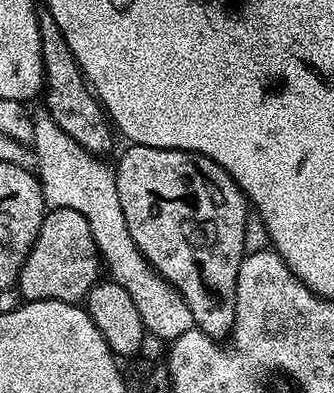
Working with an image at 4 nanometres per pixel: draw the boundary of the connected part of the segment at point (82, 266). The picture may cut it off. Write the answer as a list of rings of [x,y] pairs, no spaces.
[[[73,208],[49,209],[28,258],[20,269],[18,289],[21,299],[80,304],[101,278],[102,259],[85,216]]]

